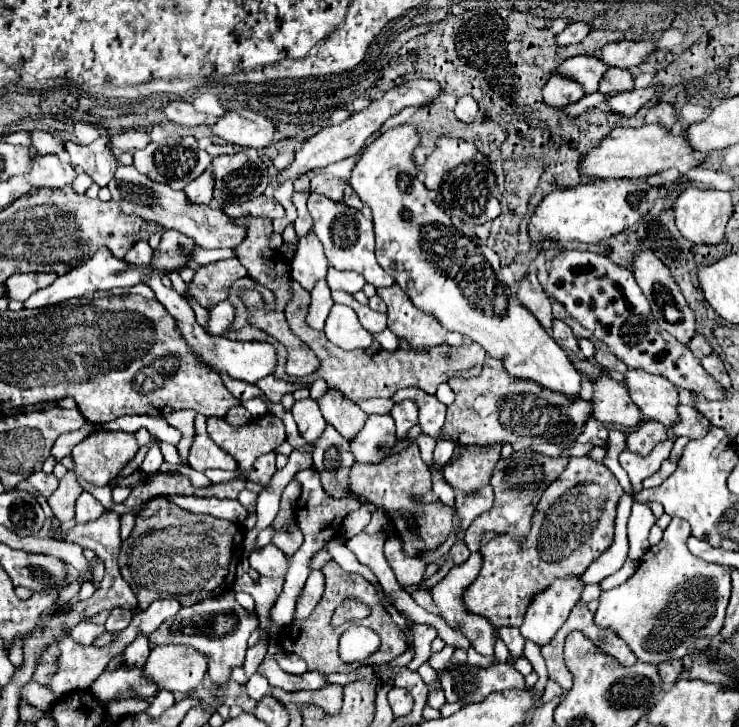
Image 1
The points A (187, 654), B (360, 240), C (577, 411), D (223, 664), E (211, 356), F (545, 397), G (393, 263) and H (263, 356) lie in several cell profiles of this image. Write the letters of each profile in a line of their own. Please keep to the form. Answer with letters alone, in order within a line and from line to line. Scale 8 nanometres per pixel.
A
B
C F
D
E H
G

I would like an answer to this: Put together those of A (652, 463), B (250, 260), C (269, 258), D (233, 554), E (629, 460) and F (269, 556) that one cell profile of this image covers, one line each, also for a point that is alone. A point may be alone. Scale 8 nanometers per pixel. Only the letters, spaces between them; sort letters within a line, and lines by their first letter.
A E
B C
D
F

